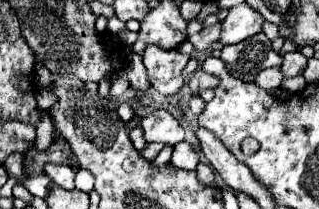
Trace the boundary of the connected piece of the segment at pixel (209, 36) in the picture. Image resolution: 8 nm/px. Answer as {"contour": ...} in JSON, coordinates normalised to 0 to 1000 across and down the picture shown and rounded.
{"contour":[[[677,110],[677,120],[658,129],[658,139],[639,129],[627,158],[589,177],[589,196],[608,215],[614,244],[639,244],[639,234],[665,225],[665,215],[683,196],[683,158],[690,158],[690,110]]]}

